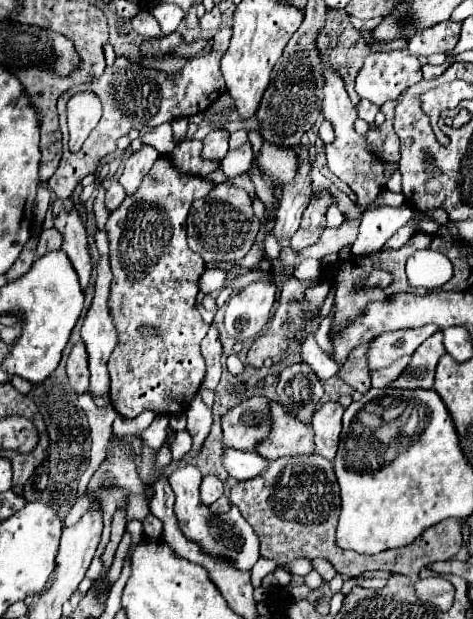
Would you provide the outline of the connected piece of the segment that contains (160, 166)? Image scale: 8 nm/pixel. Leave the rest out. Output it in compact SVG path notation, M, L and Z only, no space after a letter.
M160 155L150 173L144 177L140 189L136 189L132 197L126 197L122 205L112 211L106 223L110 239L110 265L114 273L110 311L118 329L118 347L108 361L112 379L110 401L122 417L136 417L144 409L152 409L156 413L186 411L202 383L206 367L200 353L200 343L206 337L210 325L202 321L198 309L194 307L194 301L200 291L198 279L204 273L206 265L198 253L190 251L186 243L184 223L192 201L206 197L212 187L212 181L200 175L182 173L176 169L170 157Z

